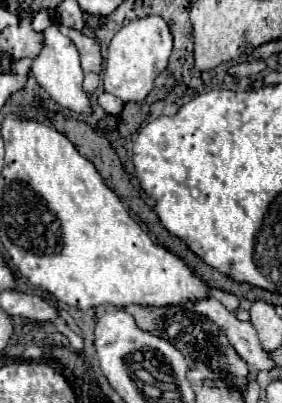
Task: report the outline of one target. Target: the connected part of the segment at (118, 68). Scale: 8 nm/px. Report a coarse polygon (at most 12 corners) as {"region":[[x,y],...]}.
{"region":[[162,17],[122,27],[108,45],[102,85],[142,101],[166,69]]}

